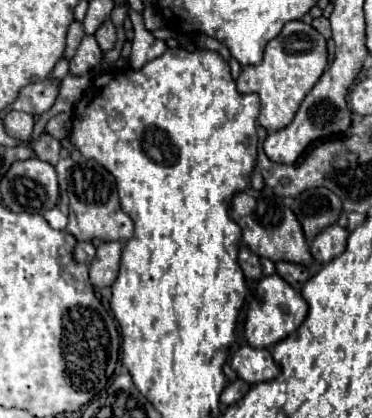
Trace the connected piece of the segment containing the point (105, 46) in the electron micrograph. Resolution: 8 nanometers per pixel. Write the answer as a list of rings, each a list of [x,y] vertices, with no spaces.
[[[106,19],[98,27],[98,31],[94,35],[96,35],[96,41],[100,43],[100,49],[102,51],[110,51],[114,47],[114,41],[116,41],[116,27],[114,27],[114,23],[110,19]]]

